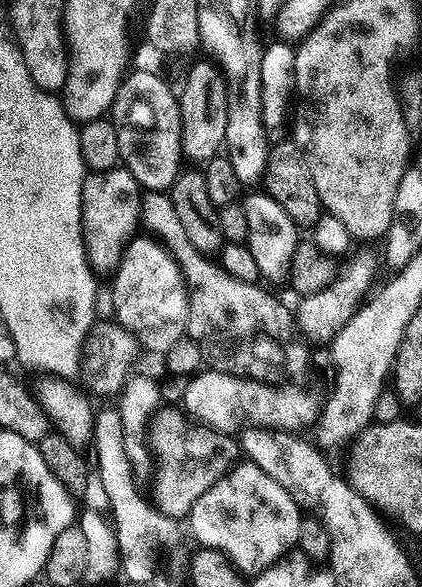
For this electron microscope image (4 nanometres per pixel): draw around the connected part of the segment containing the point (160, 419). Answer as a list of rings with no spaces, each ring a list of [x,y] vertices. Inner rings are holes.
[[[160,407],[147,427],[147,444],[155,461],[150,482],[150,500],[165,515],[175,519],[187,518],[194,503],[231,471],[241,460],[242,450],[231,433],[220,433],[209,425],[193,419],[183,408]]]

